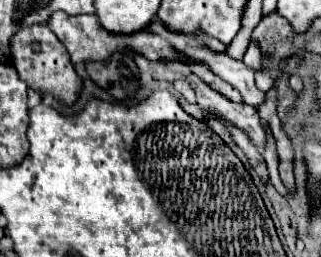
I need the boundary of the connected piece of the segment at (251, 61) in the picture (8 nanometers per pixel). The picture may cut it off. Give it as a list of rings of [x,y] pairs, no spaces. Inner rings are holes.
[[[249,43],[247,51],[245,51],[245,55],[243,55],[243,63],[245,63],[247,67],[251,67],[255,73],[261,69],[261,51],[259,51],[259,47],[257,47],[255,43]]]

